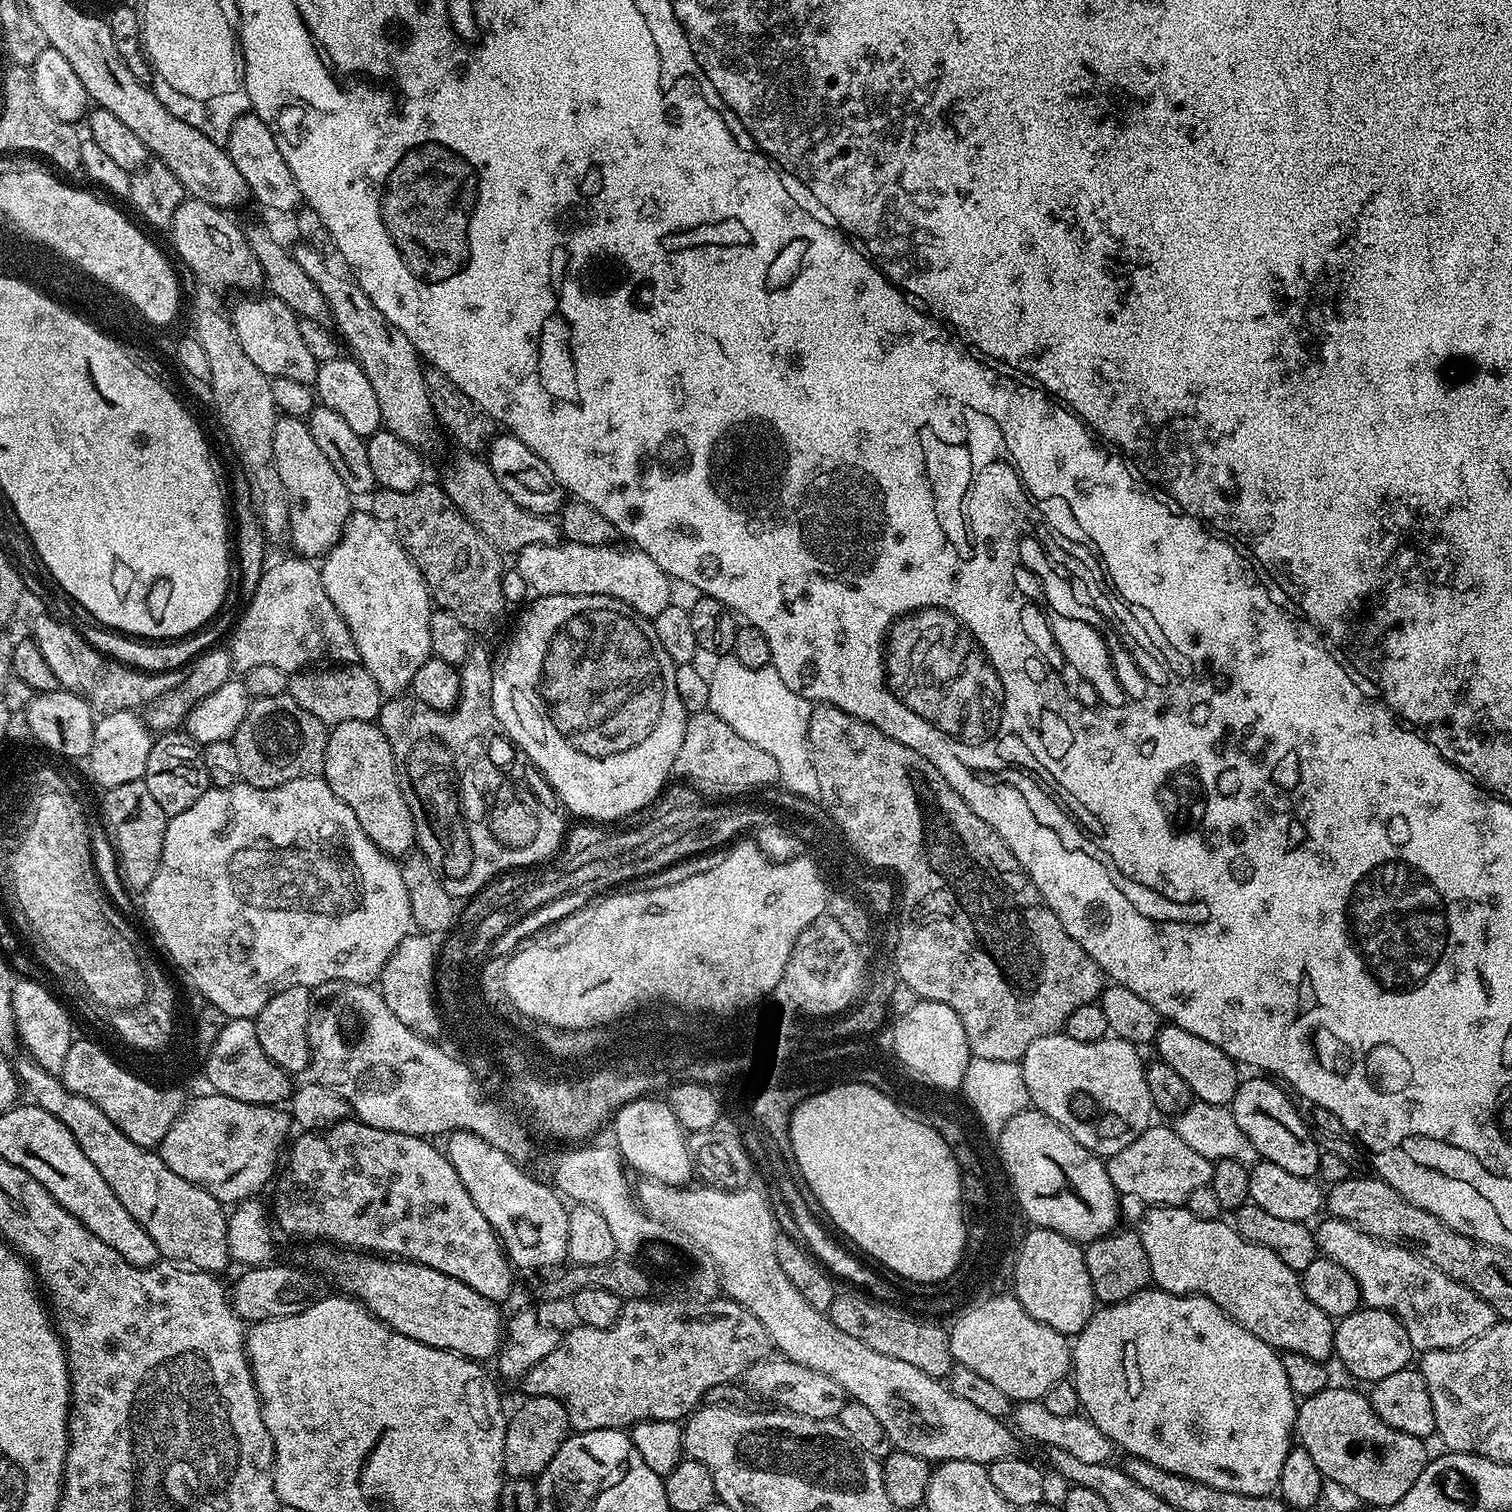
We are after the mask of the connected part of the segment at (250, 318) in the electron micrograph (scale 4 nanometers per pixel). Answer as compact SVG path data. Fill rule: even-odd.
M252 294L240 301L230 311L230 319L234 326L234 334L238 334L238 342L246 357L251 357L254 366L262 370L268 377L281 376L290 378L294 382L315 385L318 361L306 342L302 342L300 320L296 313L278 298L271 294ZM264 295L264 296L260 296Z

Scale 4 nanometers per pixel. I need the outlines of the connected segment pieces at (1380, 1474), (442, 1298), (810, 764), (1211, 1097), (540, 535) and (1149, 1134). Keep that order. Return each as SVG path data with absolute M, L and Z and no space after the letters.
M1329 1386L1318 1394L1303 1397L1296 1409L1294 1432L1299 1447L1304 1448L1310 1458L1314 1458L1314 1466L1318 1466L1325 1480L1333 1480L1354 1490L1365 1505L1373 1504L1377 1509L1398 1502L1398 1498L1402 1498L1402 1494L1406 1494L1406 1490L1418 1482L1418 1474L1422 1474L1430 1459L1430 1452L1424 1449L1425 1441L1410 1434L1402 1434L1402 1430L1394 1430L1394 1426L1386 1426L1386 1422L1382 1422L1382 1418L1378 1418L1372 1408L1371 1399L1352 1388Z
M320 1246L320 1249L316 1252L316 1264L326 1275L332 1276L333 1282L340 1287L337 1289L341 1293L359 1300L373 1316L378 1317L382 1322L386 1322L388 1328L394 1329L398 1334L406 1334L406 1338L414 1338L414 1342L422 1342L426 1346L434 1346L447 1352L456 1352L459 1356L466 1356L469 1360L475 1360L477 1362L485 1362L484 1360L488 1359L488 1361L491 1361L499 1353L502 1343L502 1320L500 1324L500 1312L496 1309L499 1307L493 1301L482 1298L482 1294L478 1294L478 1290L470 1290L470 1286L466 1286L466 1282L458 1282L458 1278L450 1278L450 1274L442 1274L438 1270L430 1270L430 1266L422 1266L409 1260L381 1258L376 1254L357 1254L352 1250L340 1251L332 1246Z
M720 658L716 669L708 676L710 702L708 711L712 712L730 730L735 730L758 750L772 752L780 769L784 772L786 786L791 791L812 797L817 793L816 771L812 754L808 748L808 723L812 717L813 701L802 694L790 690L786 682L776 673L775 668L751 668L742 666L735 658Z
M1165 1023L1154 1041L1155 1055L1170 1070L1174 1070L1190 1086L1193 1097L1202 1104L1231 1105L1241 1077L1236 1076L1237 1065L1218 1046L1206 1042L1206 1038L1198 1038L1198 1034L1190 1034L1190 1030L1182 1030L1176 1024Z
M457 451L452 465L444 472L442 487L446 495L454 502L456 510L471 522L478 531L492 543L502 554L521 552L526 546L535 544L554 544L561 539L560 530L555 519L539 516L514 502L498 486L498 478L490 470L487 459L479 455Z
M1149 1126L1145 1132L1138 1134L1138 1138L1134 1138L1134 1142L1130 1142L1130 1146L1126 1146L1126 1150L1118 1150L1118 1154L1107 1157L1110 1182L1121 1197L1133 1196L1144 1206L1175 1208L1187 1205L1194 1190L1211 1185L1213 1161L1202 1158L1198 1150L1186 1146L1186 1142L1178 1138L1175 1127L1156 1127Z

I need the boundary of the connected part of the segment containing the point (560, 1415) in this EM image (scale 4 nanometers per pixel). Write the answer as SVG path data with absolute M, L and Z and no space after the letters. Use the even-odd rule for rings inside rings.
M528 1396L525 1401L525 1404L513 1416L511 1413L506 1430L504 1475L514 1480L532 1480L539 1477L540 1473L546 1470L546 1466L550 1466L550 1458L554 1458L554 1454L558 1454L558 1450L568 1441L570 1435L568 1415L562 1406L562 1402L558 1402L549 1396Z

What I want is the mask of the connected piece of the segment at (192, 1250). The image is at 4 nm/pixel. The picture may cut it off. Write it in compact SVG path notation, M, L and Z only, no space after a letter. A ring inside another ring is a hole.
M27 1054L17 1055L14 1060L14 1071L17 1080L26 1092L32 1095L29 1097L34 1103L42 1110L46 1110L46 1114L54 1114L54 1118L58 1118L58 1122L62 1122L62 1126L66 1126L66 1130L74 1134L74 1142L82 1146L82 1154L86 1154L86 1158L90 1158L91 1164L98 1169L98 1174L106 1178L106 1186L114 1190L114 1198L118 1198L118 1202L126 1206L130 1218L134 1218L134 1222L138 1222L138 1226L142 1226L142 1230L146 1230L146 1234L154 1238L154 1246L158 1246L165 1261L179 1262L190 1268L199 1268L202 1272L224 1274L228 1264L230 1265L228 1216L224 1204L194 1182L188 1182L181 1175L174 1174L160 1157L159 1151L138 1146L138 1142L130 1142L130 1138L122 1134L122 1130L118 1130L118 1126L114 1126L114 1122L110 1122L110 1118L106 1118L106 1114L102 1114L102 1110L98 1110L94 1102L90 1102L90 1098L71 1092L57 1073L42 1070L42 1066L38 1066L34 1057Z

